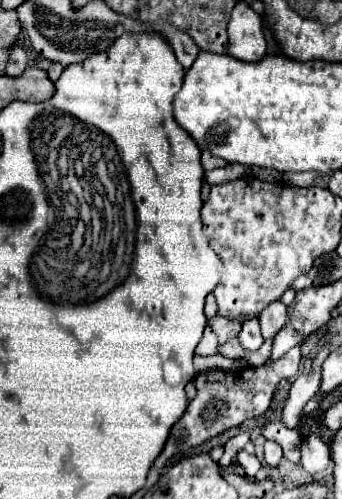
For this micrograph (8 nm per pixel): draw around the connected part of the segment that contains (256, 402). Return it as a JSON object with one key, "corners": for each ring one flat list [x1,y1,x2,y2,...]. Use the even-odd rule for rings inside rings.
{"corners":[[295,346,293,350,289,350,289,354,285,354,285,358,279,358,277,362,267,362,267,364,263,364,259,368,245,368,241,372,221,372,221,370,201,372,195,378,197,394,189,402,189,408,183,414,183,418,171,428,167,444,165,444,163,452,161,452,161,456,155,460,155,464,161,464,161,470,163,470,165,464,169,462,169,458,179,448,191,450,191,448,219,436,223,430,239,426,247,418,257,418,257,416,265,414,269,410,273,390,279,384,279,380,299,374,300,346]]}

